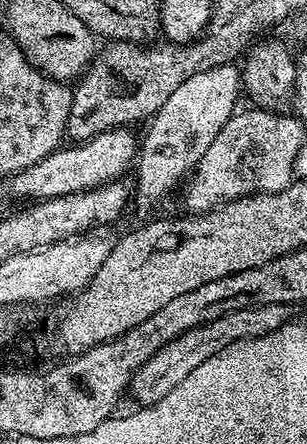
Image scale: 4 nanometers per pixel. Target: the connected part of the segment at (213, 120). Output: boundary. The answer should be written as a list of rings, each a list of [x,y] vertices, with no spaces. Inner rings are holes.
[[[233,63],[221,64],[212,70],[192,74],[192,78],[180,82],[180,86],[176,86],[176,90],[172,90],[168,102],[164,102],[164,106],[160,106],[158,113],[151,116],[145,125],[145,128],[147,127],[146,137],[144,135],[141,137],[136,160],[138,192],[136,188],[132,196],[133,207],[138,207],[142,212],[152,211],[157,206],[158,199],[165,192],[170,191],[182,175],[185,177],[187,173],[197,168],[204,150],[208,150],[208,146],[212,146],[216,134],[220,134],[220,130],[224,130],[224,122],[228,122],[228,118],[234,115],[236,111],[234,103],[237,102],[238,96],[240,97],[240,72]]]

